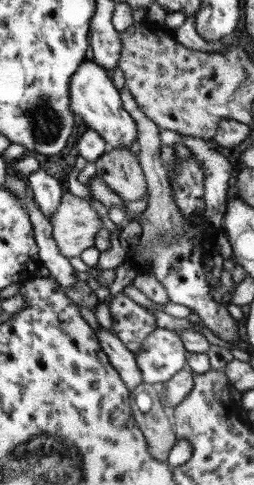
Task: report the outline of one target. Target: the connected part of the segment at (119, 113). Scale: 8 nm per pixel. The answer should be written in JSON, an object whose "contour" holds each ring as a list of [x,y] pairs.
{"contour":[[[90,57],[85,59],[73,74],[69,83],[69,98],[71,98],[69,107],[73,110],[73,114],[79,115],[89,128],[103,137],[107,143],[107,149],[125,147],[137,153],[137,122],[123,108],[119,90],[112,82],[110,74]]]}

